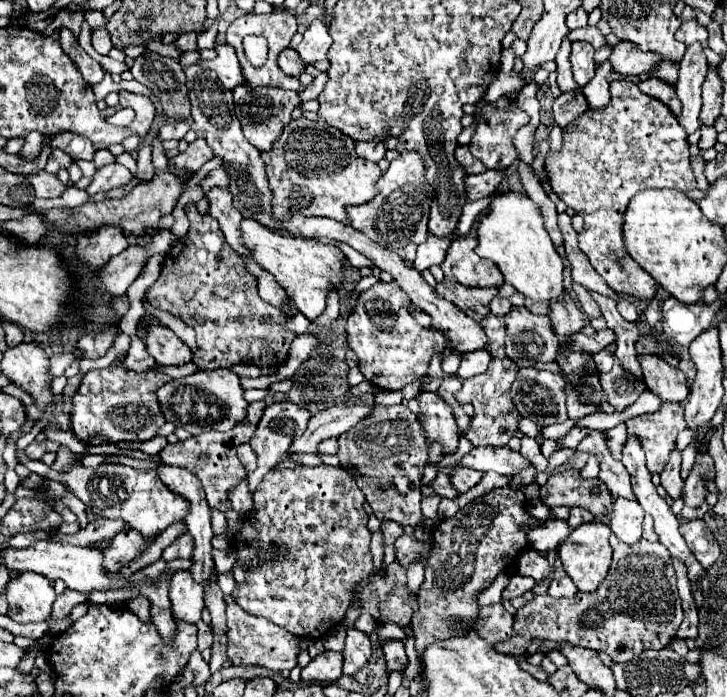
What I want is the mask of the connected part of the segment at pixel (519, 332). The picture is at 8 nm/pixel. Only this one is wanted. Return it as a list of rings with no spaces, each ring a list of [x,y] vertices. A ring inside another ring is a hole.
[[[512,307],[506,315],[506,355],[520,367],[552,361],[558,353],[558,337],[548,317],[532,315],[526,307]]]

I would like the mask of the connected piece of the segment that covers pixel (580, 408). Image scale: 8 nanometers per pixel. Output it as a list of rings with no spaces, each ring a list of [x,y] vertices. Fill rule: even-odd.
[[[567,381],[566,386],[566,406],[570,419],[577,420],[590,414],[603,412],[594,405],[582,405],[578,400],[578,394],[572,385]]]

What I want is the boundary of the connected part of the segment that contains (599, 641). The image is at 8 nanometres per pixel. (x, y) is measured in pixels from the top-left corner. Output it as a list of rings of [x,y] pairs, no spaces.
[[[614,535],[610,537],[610,545],[614,549],[612,567],[604,579],[604,583],[596,589],[596,593],[576,593],[574,597],[550,597],[550,595],[536,595],[524,607],[516,611],[514,617],[514,631],[512,637],[506,641],[498,641],[494,649],[506,655],[524,655],[530,639],[546,639],[544,651],[556,649],[558,641],[570,641],[580,647],[588,647],[594,651],[604,651],[612,657],[614,663],[626,663],[636,657],[642,649],[662,649],[670,643],[682,623],[682,605],[680,601],[668,601],[668,589],[676,591],[676,577],[674,567],[668,563],[668,549],[662,543],[648,543],[646,539],[638,541],[638,545],[622,545]]]

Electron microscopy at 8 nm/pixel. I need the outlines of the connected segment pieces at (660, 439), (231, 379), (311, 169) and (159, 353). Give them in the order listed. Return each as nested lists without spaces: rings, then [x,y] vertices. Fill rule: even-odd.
[[[662,403],[660,411],[626,421],[628,433],[640,435],[650,473],[660,473],[676,443],[676,435],[686,427],[684,409],[678,403]]]
[[[232,369],[198,371],[190,377],[174,379],[158,389],[158,401],[162,405],[164,417],[176,427],[184,427],[190,435],[204,431],[228,431],[246,419],[248,401],[244,399],[244,387],[240,375]]]
[[[306,117],[294,119],[282,131],[282,137],[274,143],[270,153],[262,153],[270,187],[274,191],[272,205],[274,217],[286,219],[292,213],[306,217],[330,217],[342,223],[346,221],[346,205],[362,205],[370,201],[378,189],[374,183],[382,175],[380,167],[370,161],[362,161],[354,151],[354,141],[324,121],[308,121]]]
[[[158,323],[148,327],[146,349],[158,365],[186,365],[192,361],[192,349],[170,329]]]

